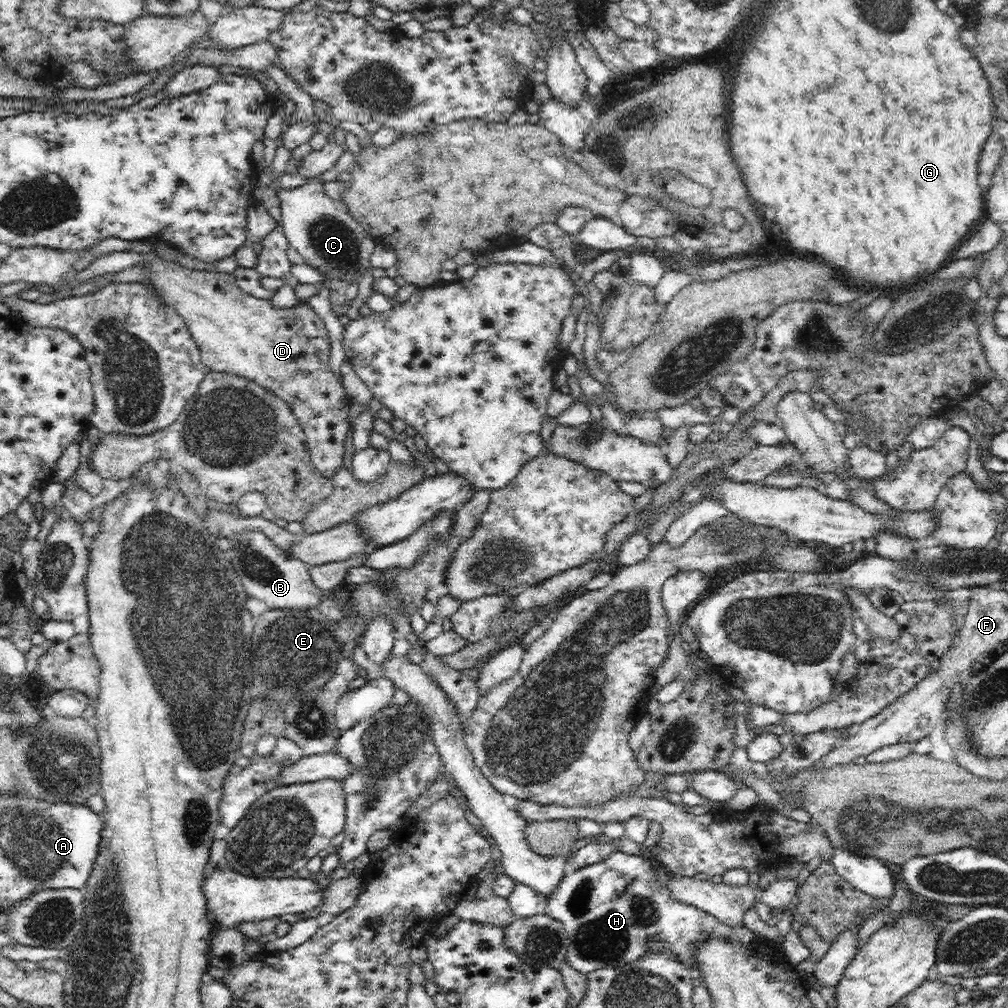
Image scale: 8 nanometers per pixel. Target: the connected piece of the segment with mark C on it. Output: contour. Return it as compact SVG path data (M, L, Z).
M310 179L305 185L288 190L280 188L277 181L273 185L281 202L279 224L285 237L302 255L305 264L317 270L323 281L340 281L349 286L354 282L359 283L370 269L373 269L371 256L379 242L374 240L336 200L324 194L323 183Z

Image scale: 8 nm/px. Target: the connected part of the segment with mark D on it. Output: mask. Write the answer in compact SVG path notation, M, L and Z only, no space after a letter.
M153 254L140 260L138 264L135 265L136 268L141 270L141 276L143 278L139 281L141 286L144 286L153 296L163 300L164 305L170 306L177 314L180 316L180 320L186 326L188 333L194 343L197 345L199 355L201 356L201 361L204 366L212 369L213 371L226 371L232 372L236 375L244 376L255 380L260 386L268 388L275 392L280 398L283 398L290 407L294 410L294 415L298 417L298 420L303 424L303 429L305 430L307 436L307 445L309 446L309 451L311 452L311 459L316 467L316 470L322 473L324 476L332 477L334 472L336 472L338 466L342 464L342 458L344 456L345 448L344 440L346 438L346 433L348 432L349 422L348 415L351 406L351 401L345 391L345 386L338 381L338 378L334 376L334 373L328 369L327 364L329 360L329 352L331 349L331 341L329 338L329 333L325 328L324 321L320 319L316 312L309 306L294 306L289 309L277 309L273 307L271 299L258 299L250 294L245 294L238 288L235 277L232 274L226 274L226 272L206 272L206 270L194 270L190 268L184 268L179 264L175 264L173 261L166 261L162 256Z

